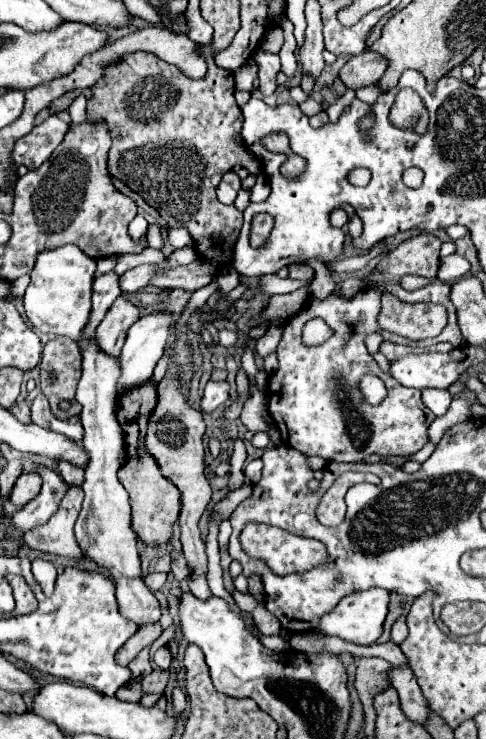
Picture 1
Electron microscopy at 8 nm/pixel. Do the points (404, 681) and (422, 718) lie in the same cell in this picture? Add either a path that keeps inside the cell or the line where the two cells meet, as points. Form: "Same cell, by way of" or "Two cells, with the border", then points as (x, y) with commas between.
Same cell, by way of (411, 707)

